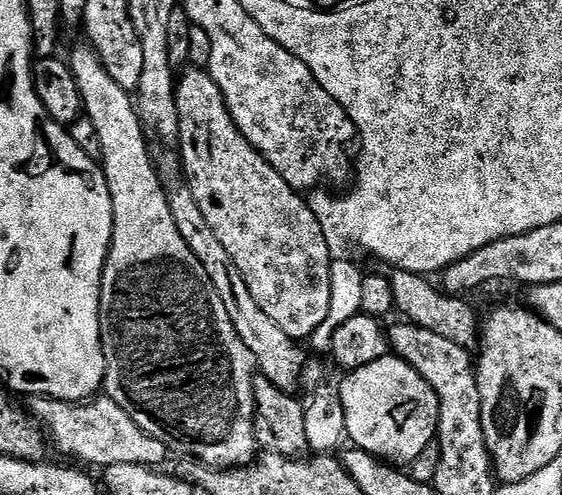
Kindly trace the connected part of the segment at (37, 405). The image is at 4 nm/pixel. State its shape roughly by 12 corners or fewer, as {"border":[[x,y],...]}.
{"border":[[28,399],[48,441],[86,467],[157,468],[164,444],[115,400]]}

